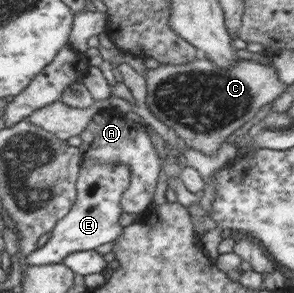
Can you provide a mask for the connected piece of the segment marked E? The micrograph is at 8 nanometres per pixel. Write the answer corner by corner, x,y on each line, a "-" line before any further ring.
81,160
81,172
78,178
78,198
74,208
63,217
47,243
28,255
25,259
29,265
57,264
69,254
95,250
101,244
114,242
122,236
123,226
119,226
119,216
123,214
122,197
130,186
131,170
129,165
111,165
111,163
95,163

